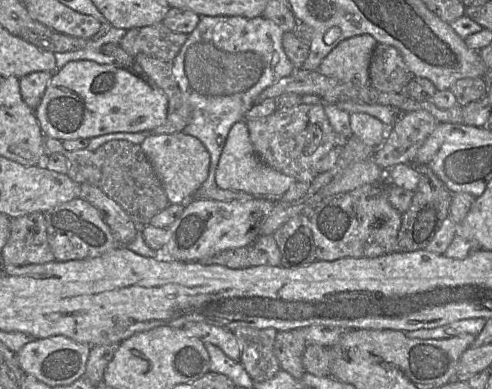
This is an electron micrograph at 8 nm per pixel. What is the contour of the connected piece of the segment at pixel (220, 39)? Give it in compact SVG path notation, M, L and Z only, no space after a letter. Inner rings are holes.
M200 16L197 27L188 35L172 62L173 76L191 109L191 119L182 132L196 137L210 155L208 176L192 198L205 197L207 192L218 187L215 172L231 127L245 120L246 113L256 105L256 99L262 91L296 70L283 49L284 33L278 25L263 16L252 19L240 16Z

